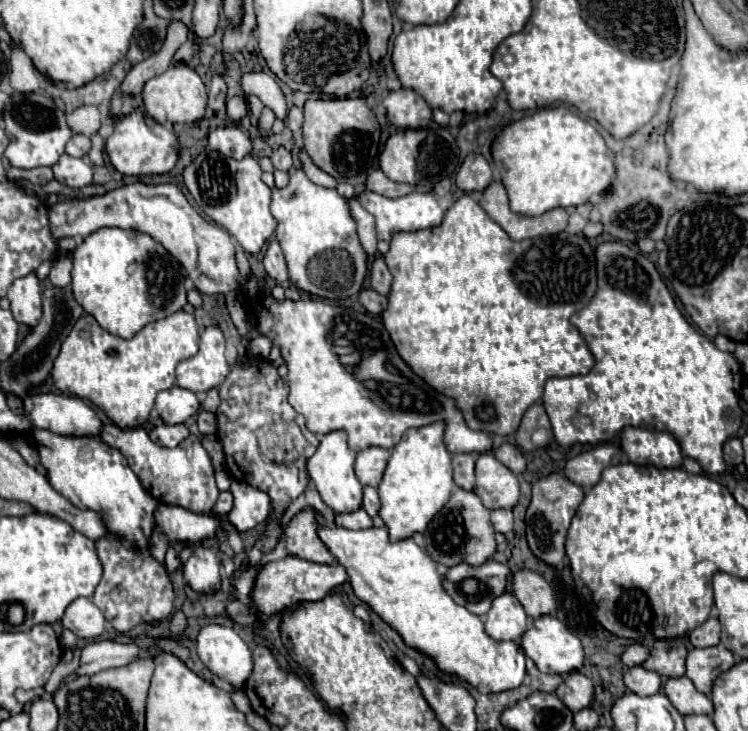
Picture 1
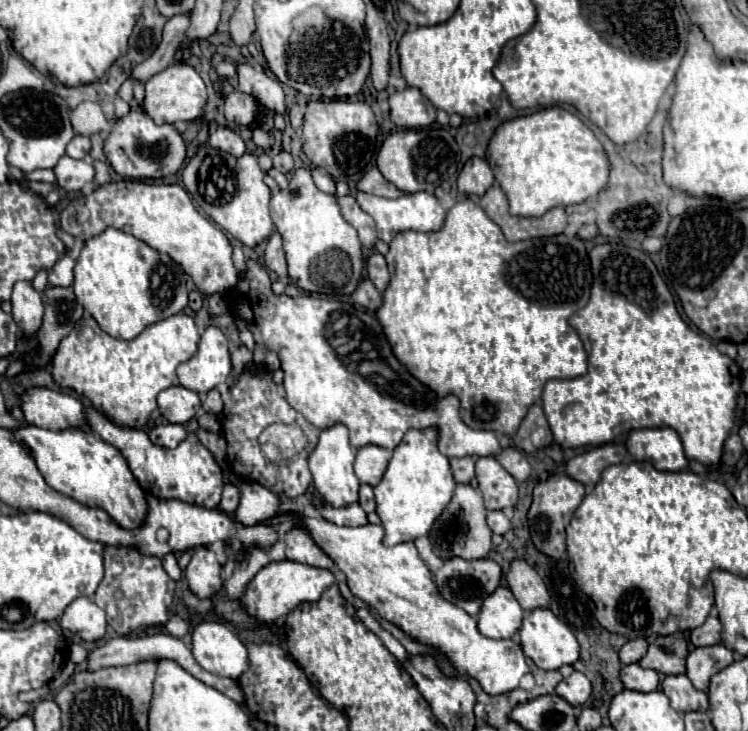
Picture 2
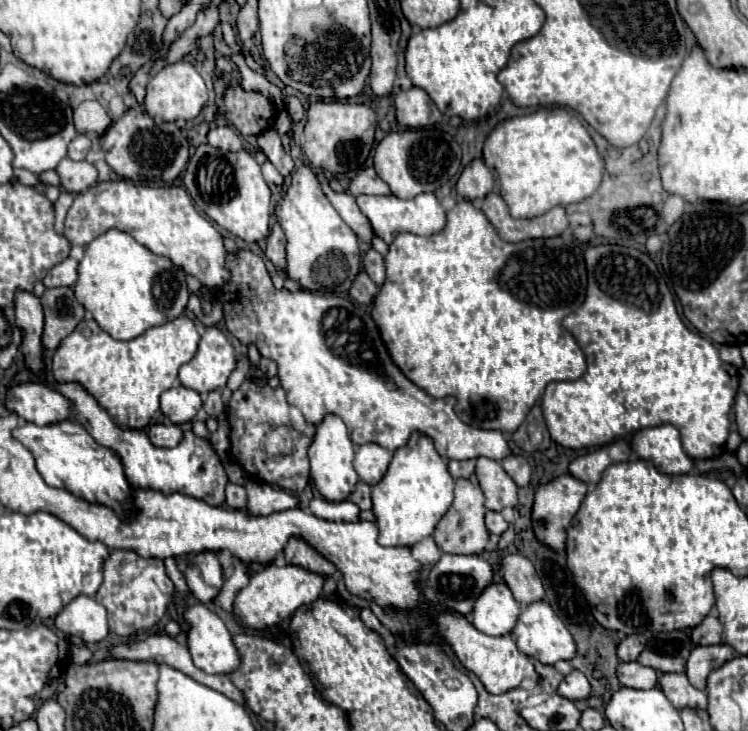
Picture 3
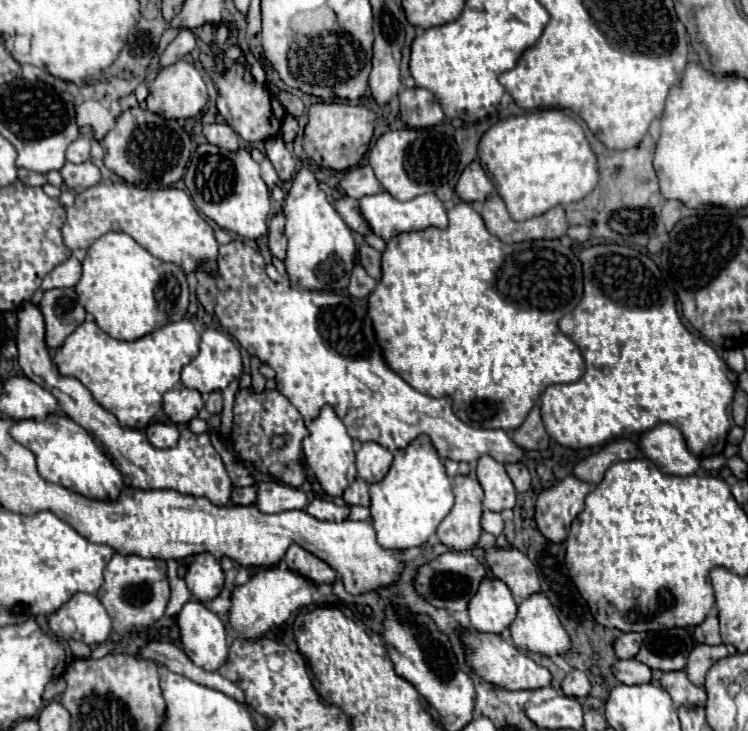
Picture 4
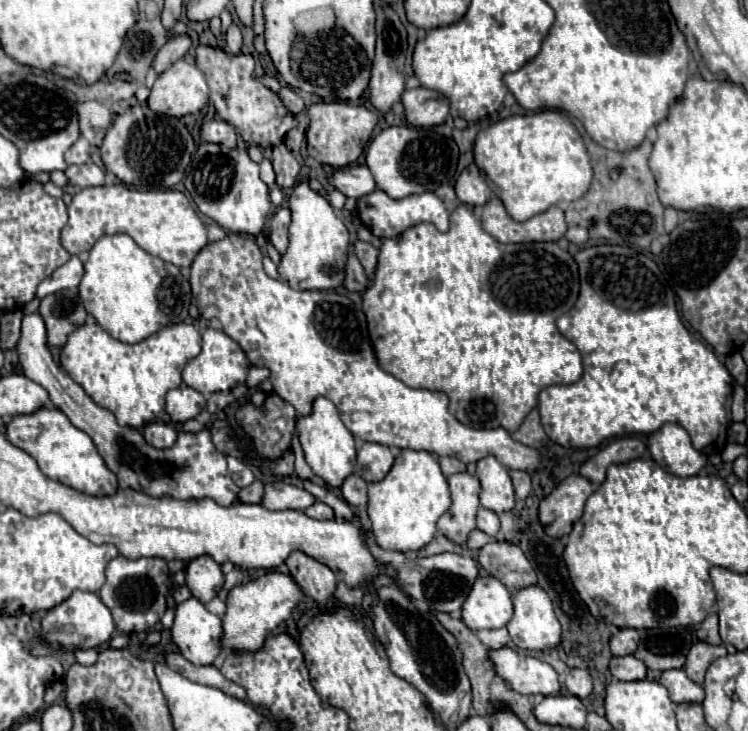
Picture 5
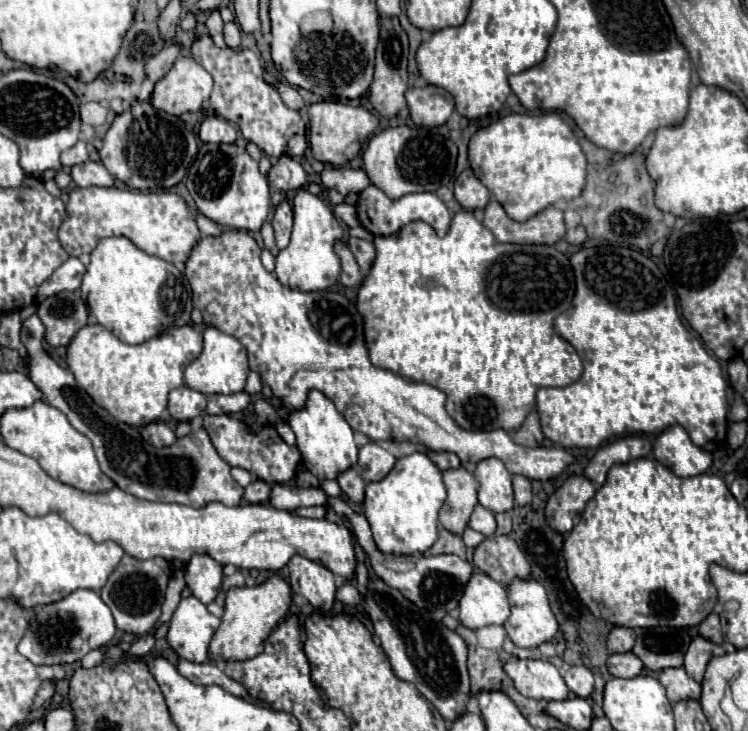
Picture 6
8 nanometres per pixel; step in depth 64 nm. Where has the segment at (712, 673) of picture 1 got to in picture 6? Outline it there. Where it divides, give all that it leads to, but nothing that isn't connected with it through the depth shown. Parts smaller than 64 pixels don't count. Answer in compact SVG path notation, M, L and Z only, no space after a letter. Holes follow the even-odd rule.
M696 636L684 656L684 670L690 678L694 678L696 682L702 682L704 678L704 670L706 670L706 664L714 658L714 656L722 656L724 654L724 648L722 646L716 646L708 640L704 640L702 636Z

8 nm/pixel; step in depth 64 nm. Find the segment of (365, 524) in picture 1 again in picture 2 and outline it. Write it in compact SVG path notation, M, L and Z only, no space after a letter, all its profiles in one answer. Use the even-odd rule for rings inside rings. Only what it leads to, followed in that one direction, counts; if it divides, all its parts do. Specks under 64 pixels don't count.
M324 504L322 508L318 508L318 512L326 520L330 520L338 526L364 526L364 524L368 524L366 512L358 504L350 504L348 508L332 508L332 506Z

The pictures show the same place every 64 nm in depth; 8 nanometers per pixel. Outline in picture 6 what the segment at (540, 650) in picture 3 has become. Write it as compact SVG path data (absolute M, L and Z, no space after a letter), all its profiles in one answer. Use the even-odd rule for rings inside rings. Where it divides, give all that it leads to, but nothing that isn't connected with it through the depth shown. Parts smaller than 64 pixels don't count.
M516 578L510 586L508 586L508 600L510 600L510 608L512 614L510 618L504 622L504 628L510 636L510 640L520 646L520 648L536 648L544 642L550 642L556 638L558 632L558 622L550 610L550 602L546 596L546 590L540 582L536 580L520 580Z

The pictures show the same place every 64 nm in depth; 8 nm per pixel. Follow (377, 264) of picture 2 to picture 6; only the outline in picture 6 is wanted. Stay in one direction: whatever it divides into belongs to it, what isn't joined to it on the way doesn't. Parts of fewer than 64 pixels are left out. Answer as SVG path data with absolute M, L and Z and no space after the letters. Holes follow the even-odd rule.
M350 238L348 242L348 248L352 250L352 254L356 256L356 262L360 264L362 268L362 276L366 278L368 276L368 270L376 258L376 248L372 242L366 242L366 240L360 240L360 238Z

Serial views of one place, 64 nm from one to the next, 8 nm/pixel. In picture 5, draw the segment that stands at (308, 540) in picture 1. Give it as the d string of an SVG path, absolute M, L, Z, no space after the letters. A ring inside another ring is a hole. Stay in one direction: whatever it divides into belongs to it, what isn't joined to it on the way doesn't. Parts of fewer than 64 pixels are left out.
M294 550L286 558L286 566L306 596L314 598L316 602L326 602L332 596L336 588L336 576L326 564L310 558L300 550Z

